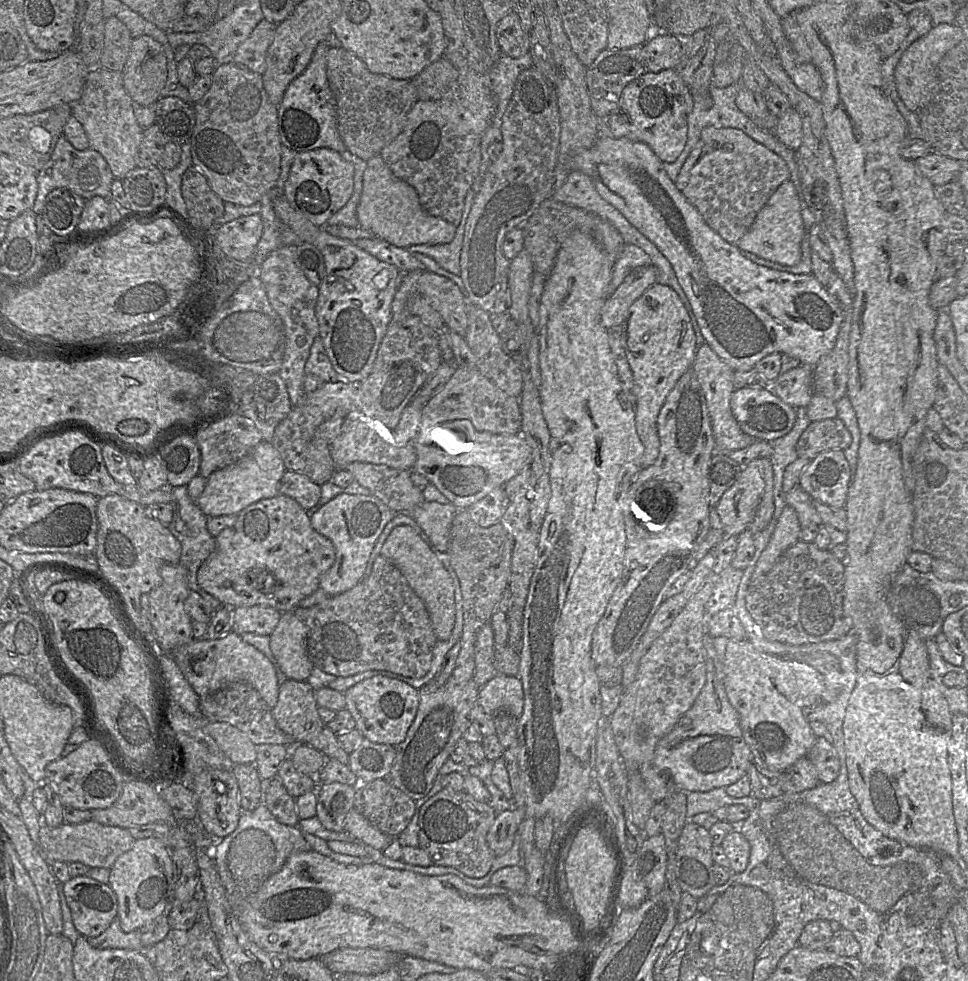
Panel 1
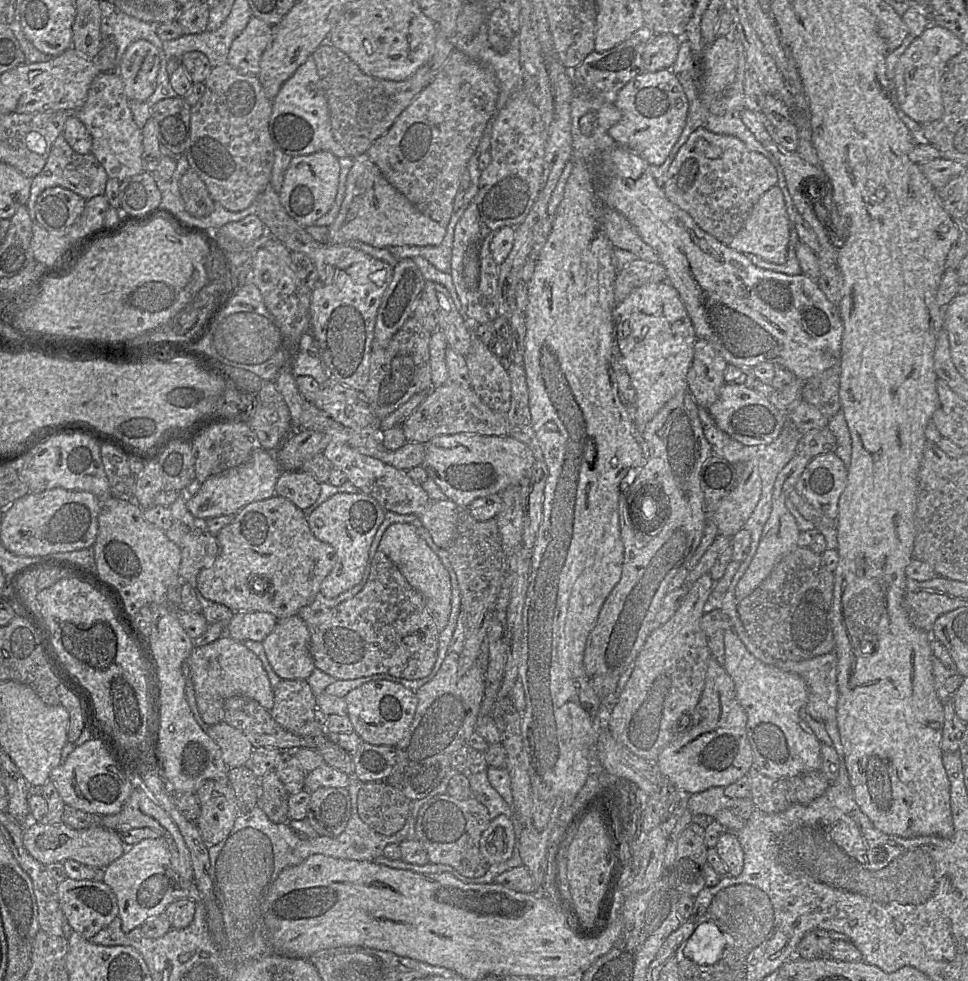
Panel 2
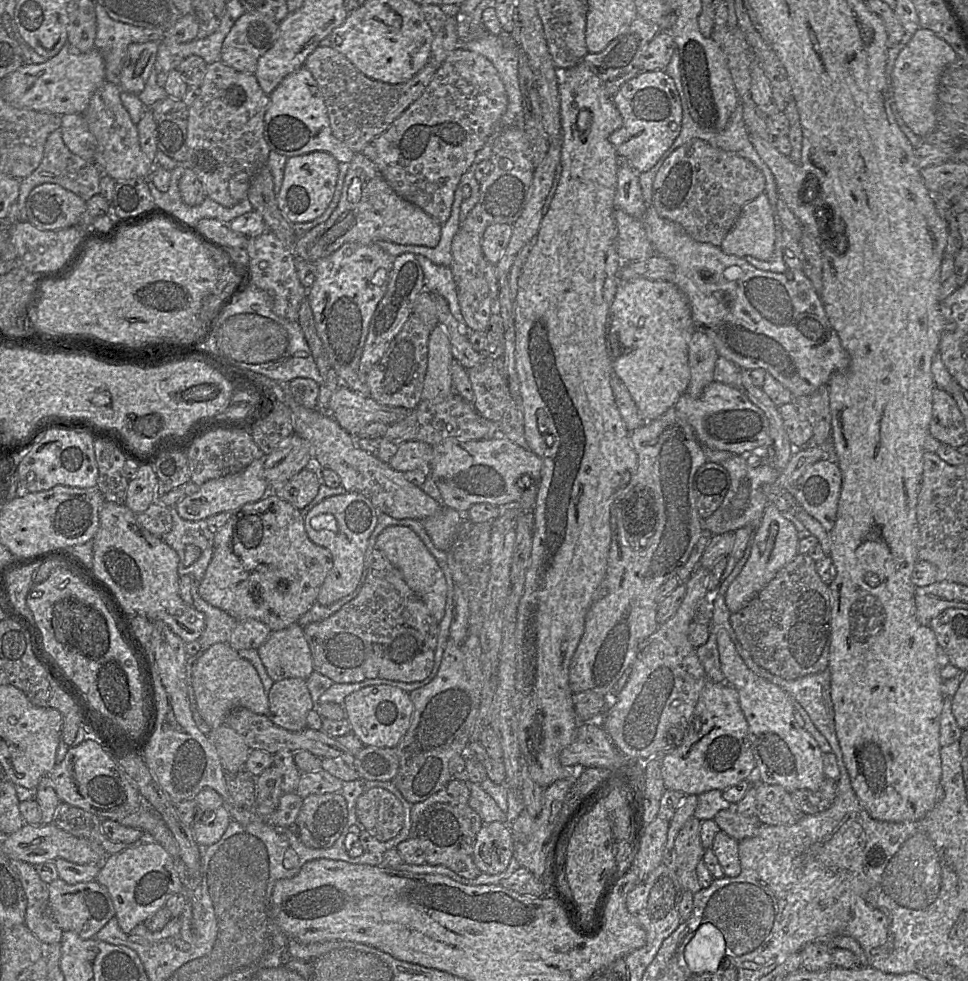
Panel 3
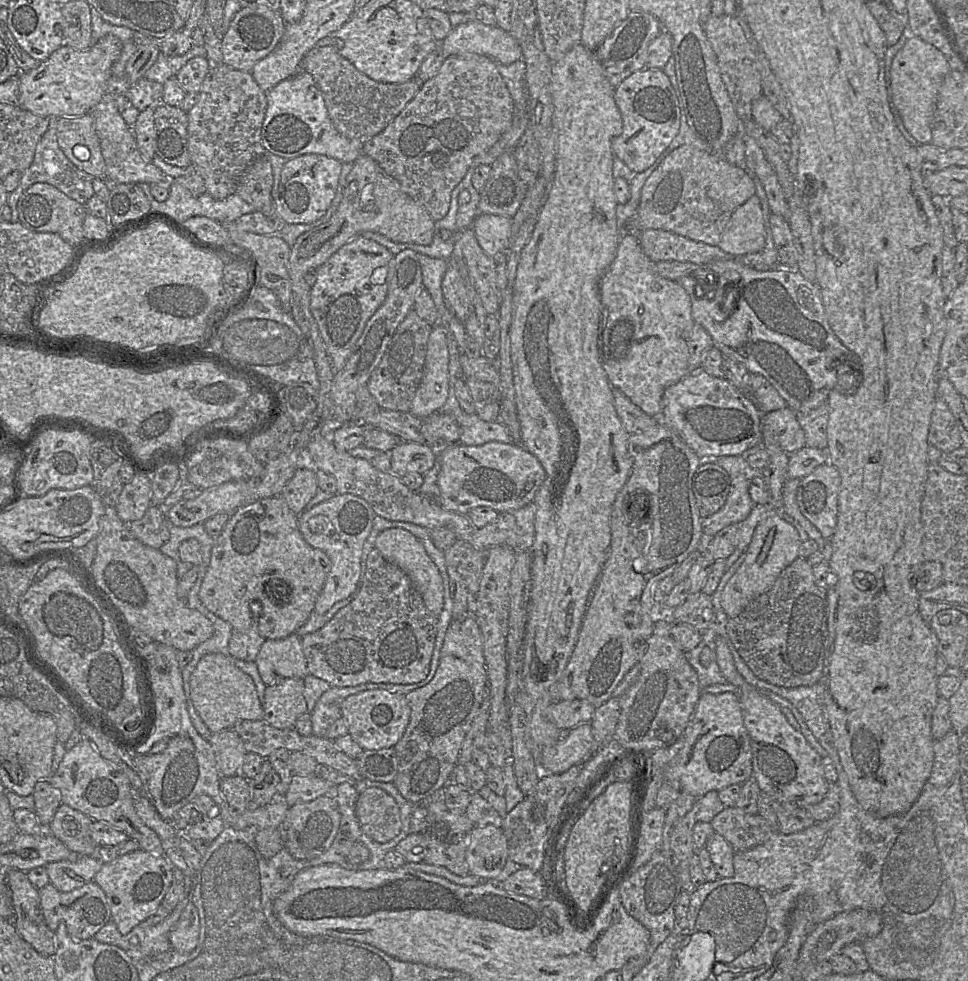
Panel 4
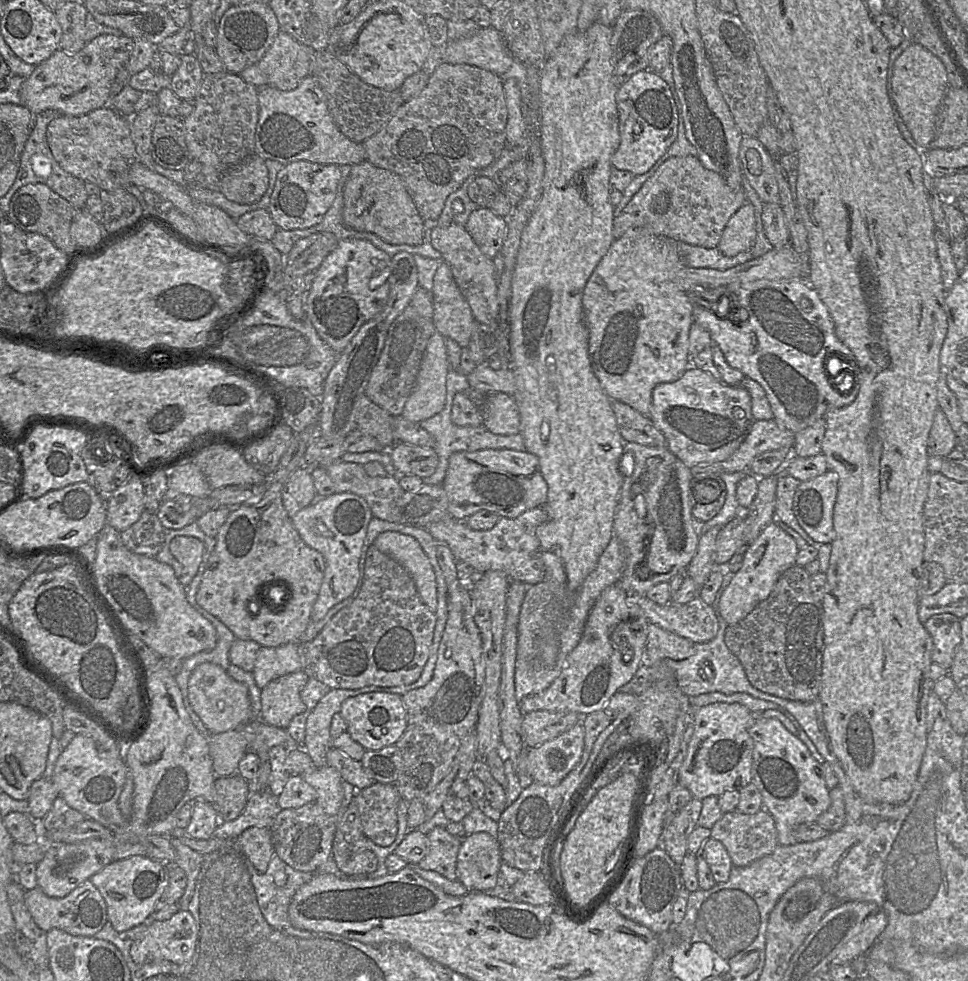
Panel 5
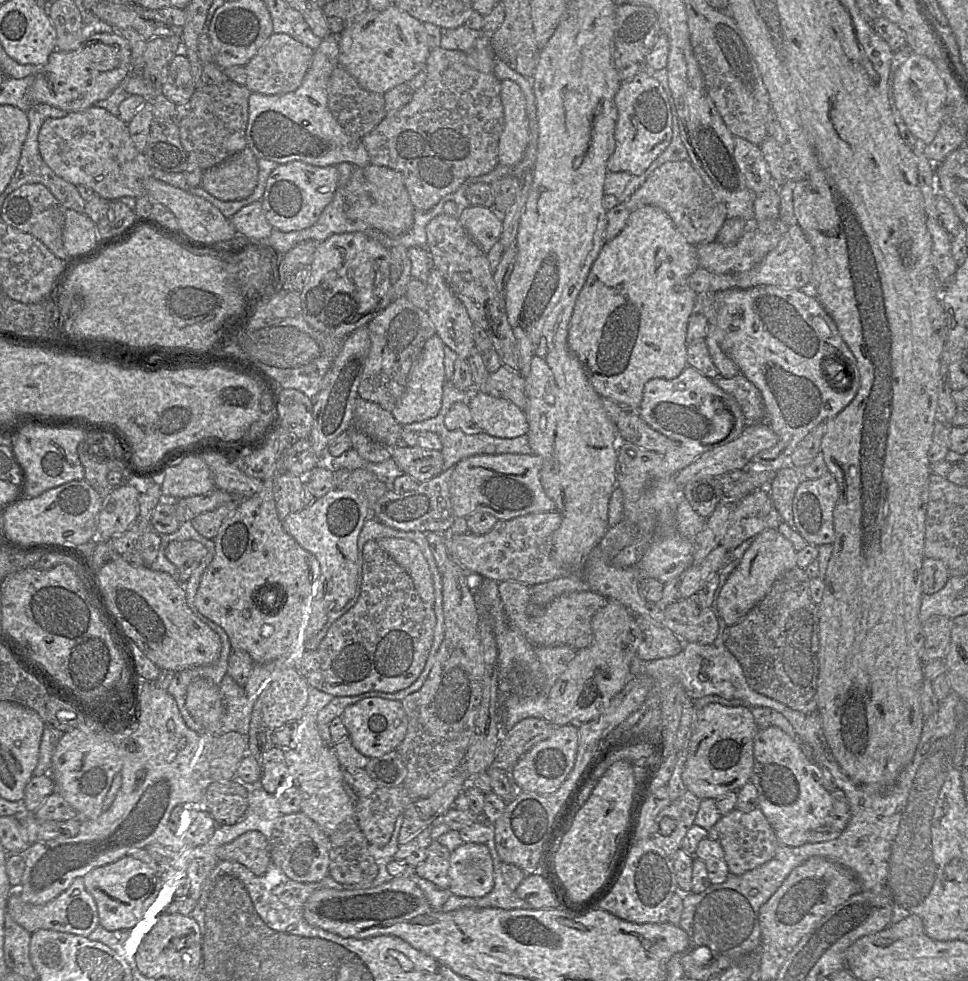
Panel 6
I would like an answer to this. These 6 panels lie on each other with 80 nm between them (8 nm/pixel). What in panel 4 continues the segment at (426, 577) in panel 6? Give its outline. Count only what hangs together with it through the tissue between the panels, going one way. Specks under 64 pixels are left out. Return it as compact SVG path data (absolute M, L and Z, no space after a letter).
M389 528L378 534L375 541L383 557L398 566L411 580L417 592L421 595L425 606L436 616L443 608L444 589L442 578L435 563L426 553L421 542L410 532L401 528Z

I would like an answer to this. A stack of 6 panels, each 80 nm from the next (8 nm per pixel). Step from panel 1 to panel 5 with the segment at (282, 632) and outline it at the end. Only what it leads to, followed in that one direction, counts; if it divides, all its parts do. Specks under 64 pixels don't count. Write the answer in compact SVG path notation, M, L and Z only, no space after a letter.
M288 643L279 647L260 647L252 672L256 685L262 689L273 679L300 670L298 643Z

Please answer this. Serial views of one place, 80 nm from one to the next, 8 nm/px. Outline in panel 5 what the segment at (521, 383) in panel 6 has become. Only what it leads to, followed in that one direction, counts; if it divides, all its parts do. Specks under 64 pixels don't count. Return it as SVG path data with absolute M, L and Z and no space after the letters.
M486 359L467 375L469 385L484 394L502 392L514 396L516 379L512 368L493 370Z

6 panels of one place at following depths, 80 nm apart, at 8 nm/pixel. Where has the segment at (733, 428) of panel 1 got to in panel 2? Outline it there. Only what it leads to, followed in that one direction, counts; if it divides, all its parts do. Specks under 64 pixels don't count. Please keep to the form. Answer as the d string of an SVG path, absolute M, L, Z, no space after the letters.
M697 338L691 368L687 375L688 390L699 407L709 407L716 402L725 384L727 362L706 340Z

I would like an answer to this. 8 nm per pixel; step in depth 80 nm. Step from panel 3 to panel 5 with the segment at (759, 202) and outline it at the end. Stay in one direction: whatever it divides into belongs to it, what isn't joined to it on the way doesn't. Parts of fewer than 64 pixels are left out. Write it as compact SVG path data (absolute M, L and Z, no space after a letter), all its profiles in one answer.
M745 202L728 220L718 243L718 249L726 256L748 251L757 236L755 207Z

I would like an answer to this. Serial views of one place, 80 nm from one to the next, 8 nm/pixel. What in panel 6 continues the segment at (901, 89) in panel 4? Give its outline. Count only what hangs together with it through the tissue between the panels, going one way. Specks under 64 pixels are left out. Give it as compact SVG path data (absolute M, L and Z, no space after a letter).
M912 53L897 69L892 81L892 91L896 108L918 143L924 146L932 142L942 125L946 102L946 86L934 62Z

